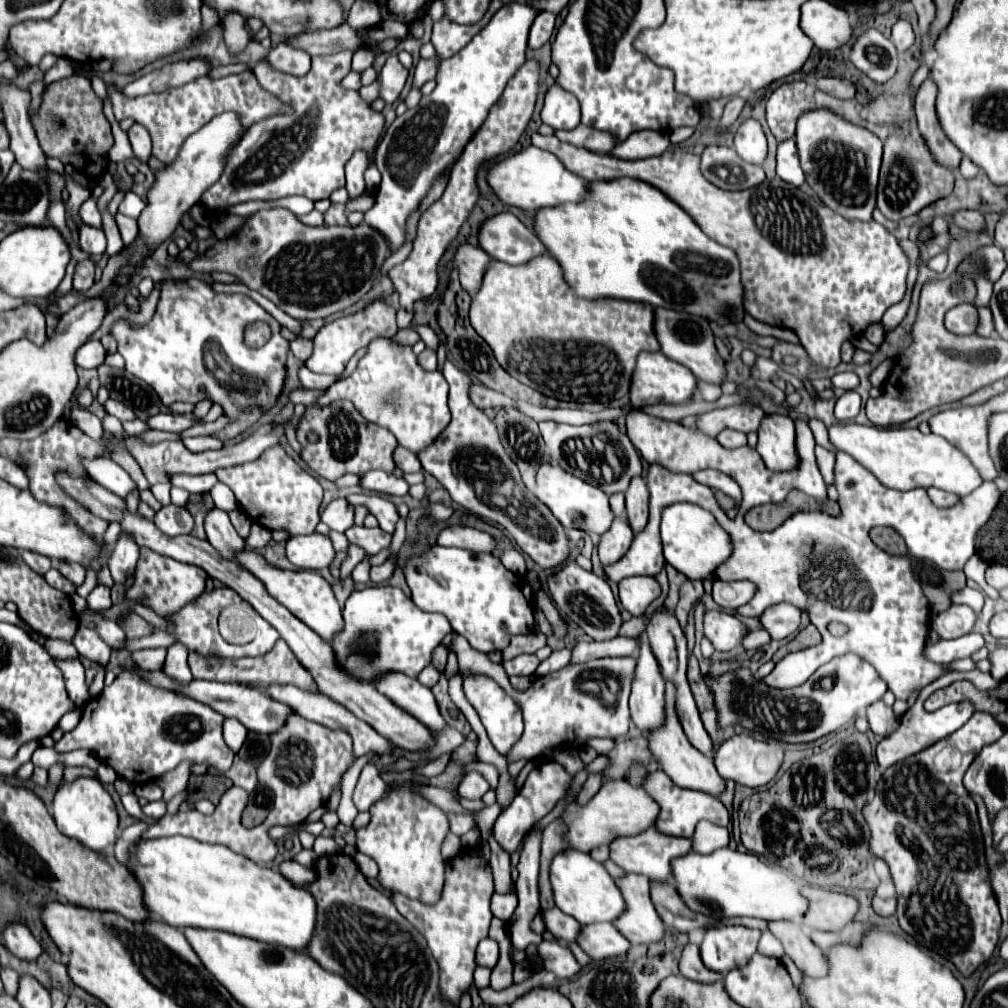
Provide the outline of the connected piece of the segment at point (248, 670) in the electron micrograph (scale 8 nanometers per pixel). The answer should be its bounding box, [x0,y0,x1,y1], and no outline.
[188,639,318,693]

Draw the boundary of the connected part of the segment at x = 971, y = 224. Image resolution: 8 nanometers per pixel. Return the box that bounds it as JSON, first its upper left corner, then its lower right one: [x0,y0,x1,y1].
[952,209,984,233]

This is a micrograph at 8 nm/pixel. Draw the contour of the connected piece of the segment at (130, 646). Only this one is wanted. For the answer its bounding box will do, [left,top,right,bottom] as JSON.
[124,627,175,653]

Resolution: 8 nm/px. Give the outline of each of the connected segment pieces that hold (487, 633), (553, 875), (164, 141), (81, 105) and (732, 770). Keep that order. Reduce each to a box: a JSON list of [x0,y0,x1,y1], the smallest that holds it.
[[404,547,534,653],[550,849,624,925],[108,71,292,163],[30,75,114,181],[714,735,784,787]]

